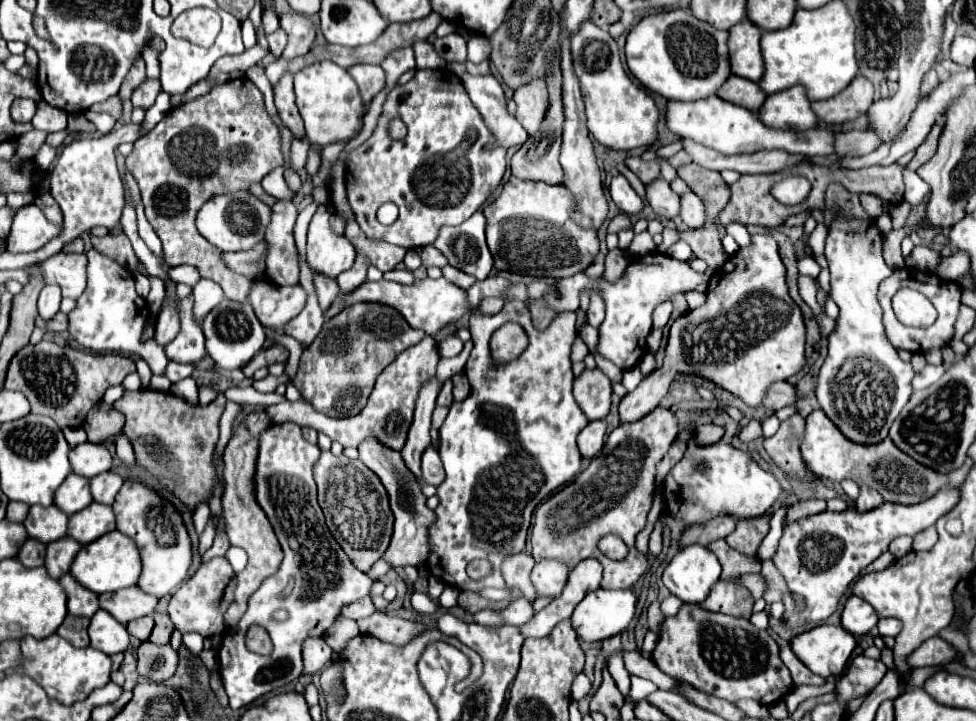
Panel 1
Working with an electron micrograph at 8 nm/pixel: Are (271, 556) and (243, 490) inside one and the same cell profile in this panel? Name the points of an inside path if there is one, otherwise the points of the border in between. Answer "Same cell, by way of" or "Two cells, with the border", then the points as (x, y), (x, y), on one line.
Same cell, by way of (262, 523)

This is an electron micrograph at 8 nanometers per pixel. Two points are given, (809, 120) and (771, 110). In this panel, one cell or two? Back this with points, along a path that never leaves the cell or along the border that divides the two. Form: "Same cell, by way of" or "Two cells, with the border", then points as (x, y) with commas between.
Same cell, by way of (773, 103)

